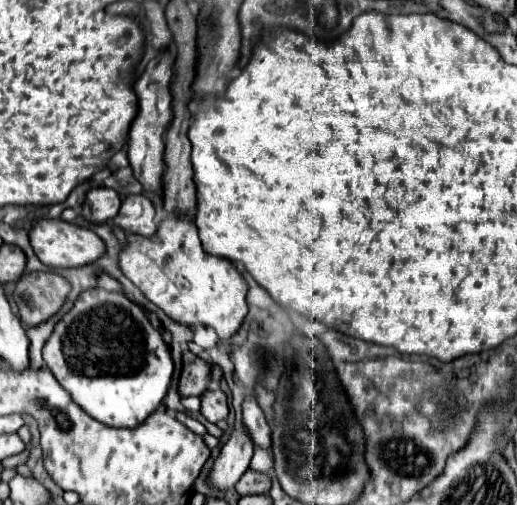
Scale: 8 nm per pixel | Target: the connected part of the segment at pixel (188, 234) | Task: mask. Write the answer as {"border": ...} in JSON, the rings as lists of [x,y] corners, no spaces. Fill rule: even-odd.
{"border":[[[168,216],[160,222],[154,236],[148,236],[148,238],[128,236],[128,246],[120,254],[120,268],[146,294],[146,298],[152,304],[156,304],[160,310],[164,310],[170,318],[174,318],[176,322],[180,322],[184,326],[196,326],[196,324],[212,326],[222,340],[228,340],[240,328],[244,316],[248,314],[248,304],[246,304],[248,284],[246,284],[246,280],[236,270],[234,262],[204,252],[200,238],[198,238],[196,224],[192,218]]]}

